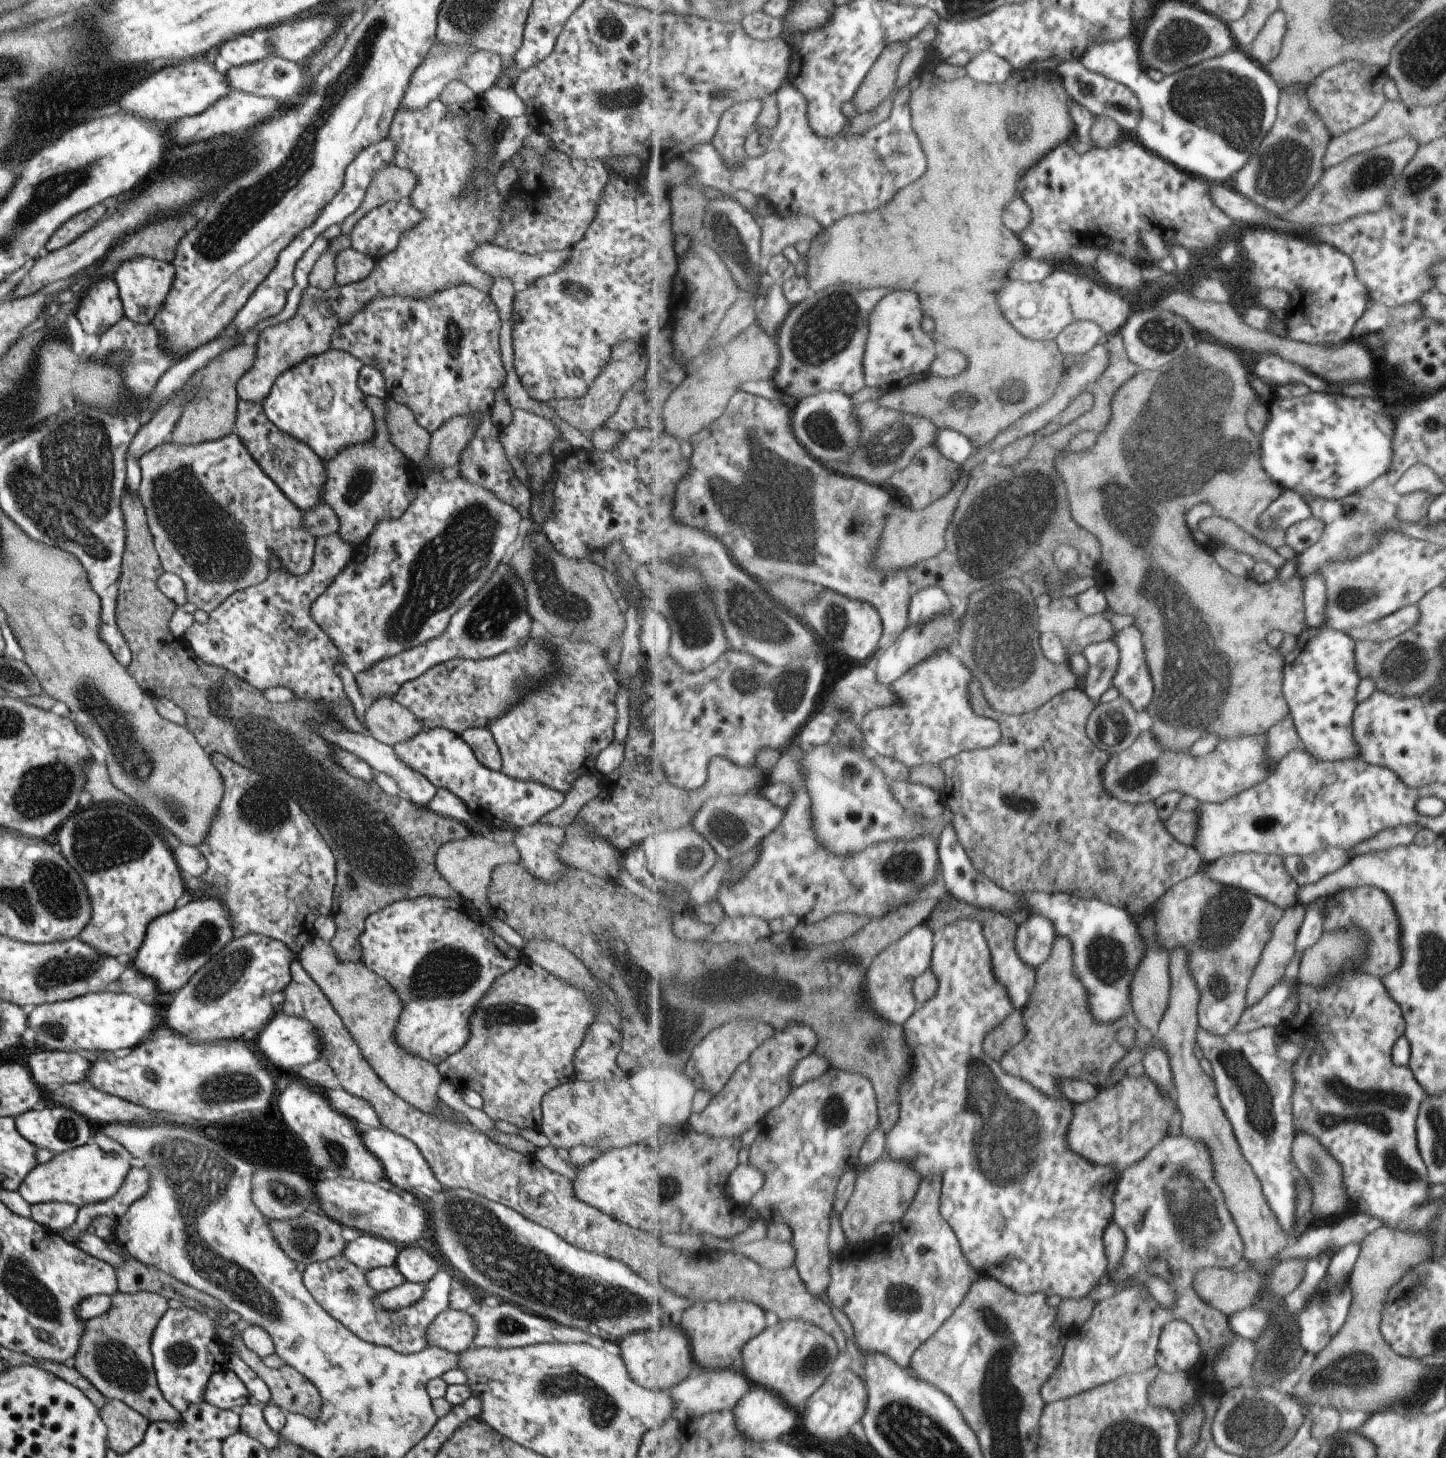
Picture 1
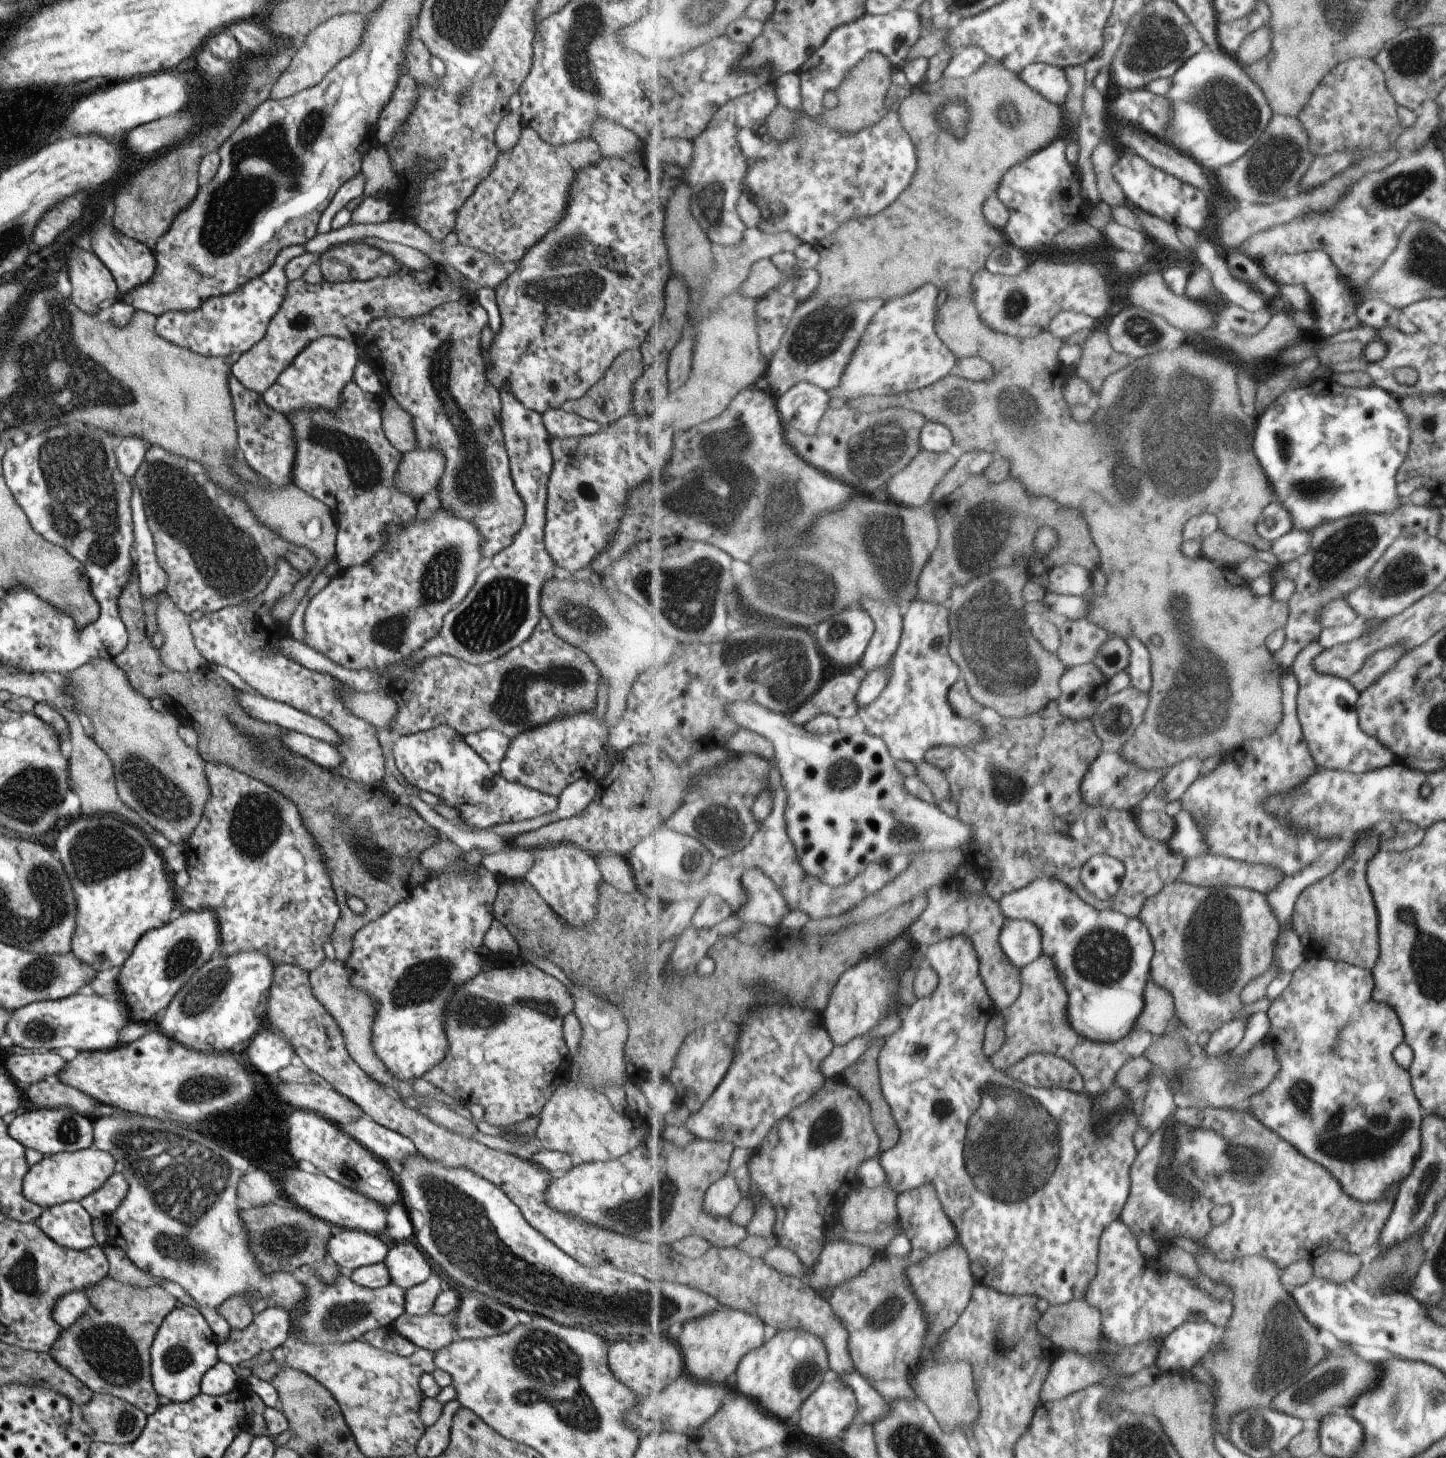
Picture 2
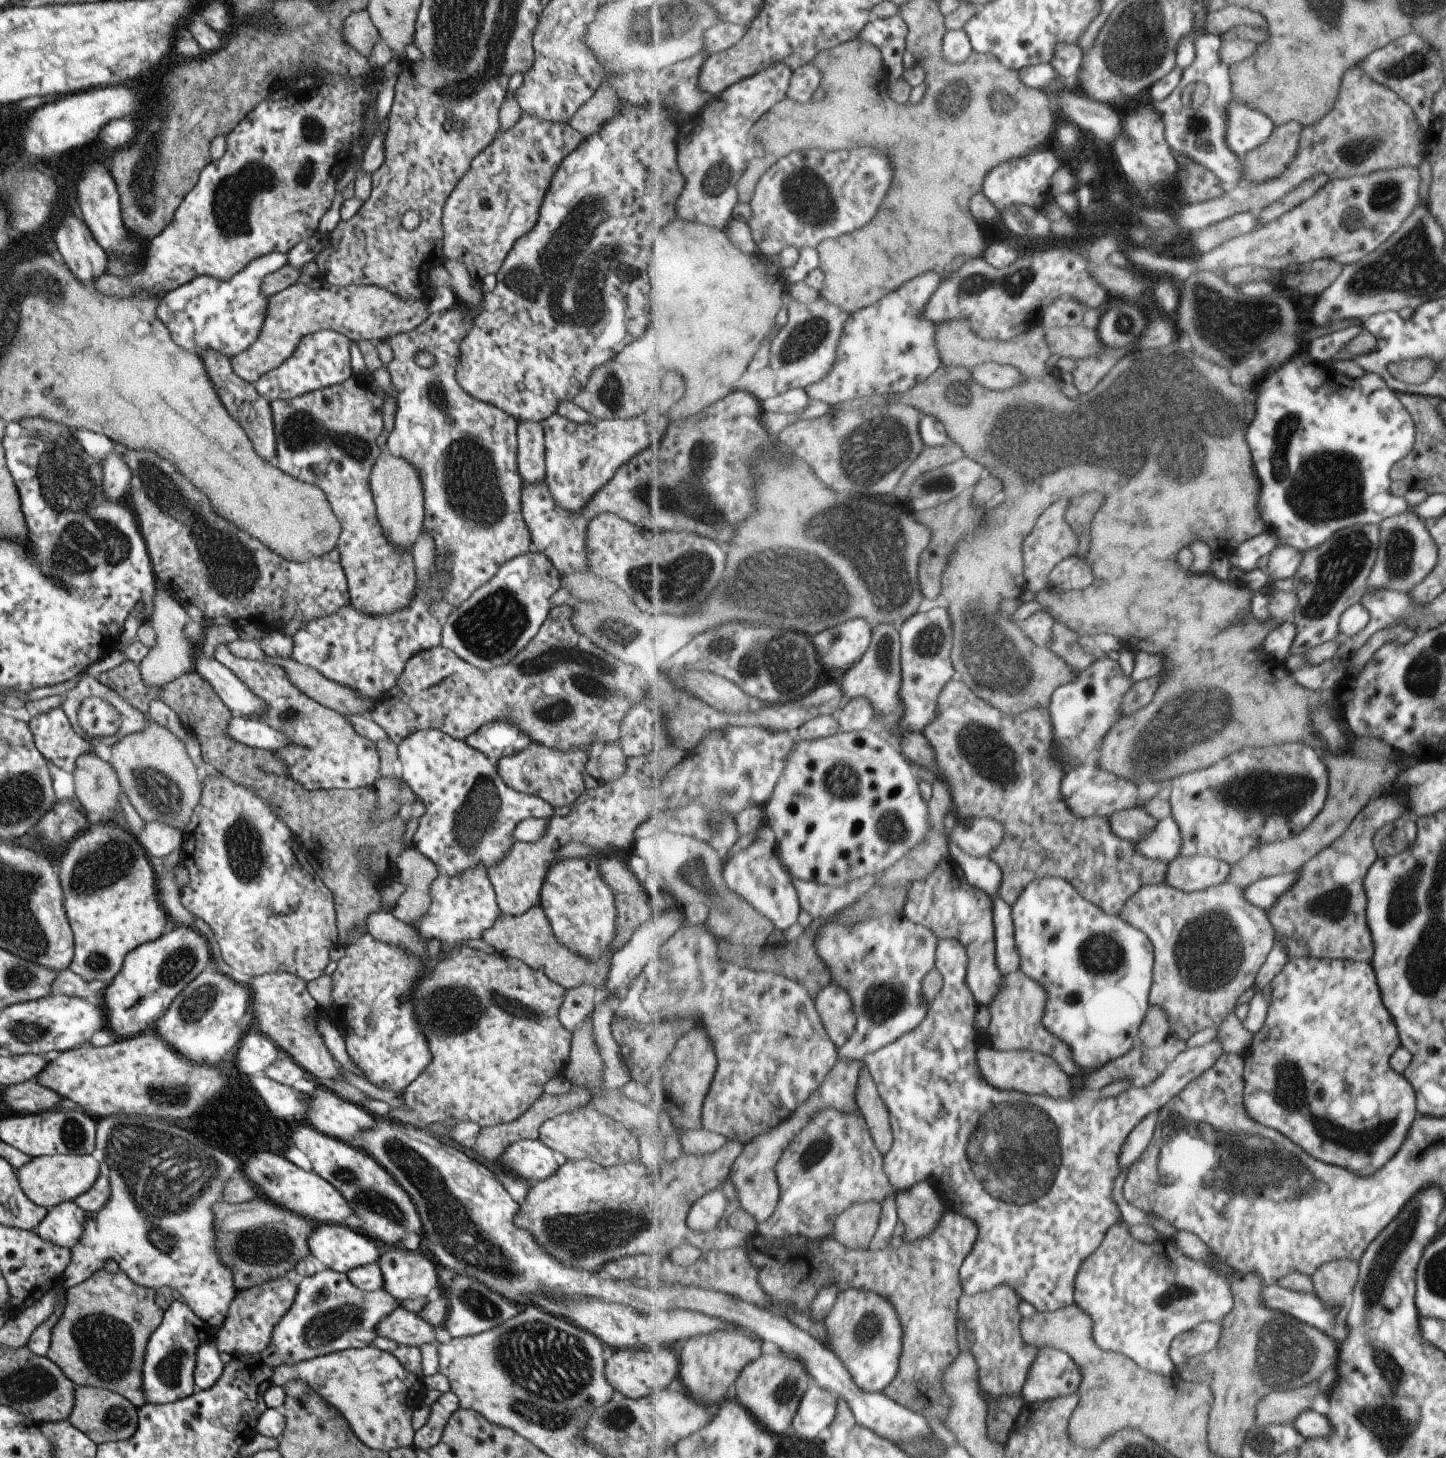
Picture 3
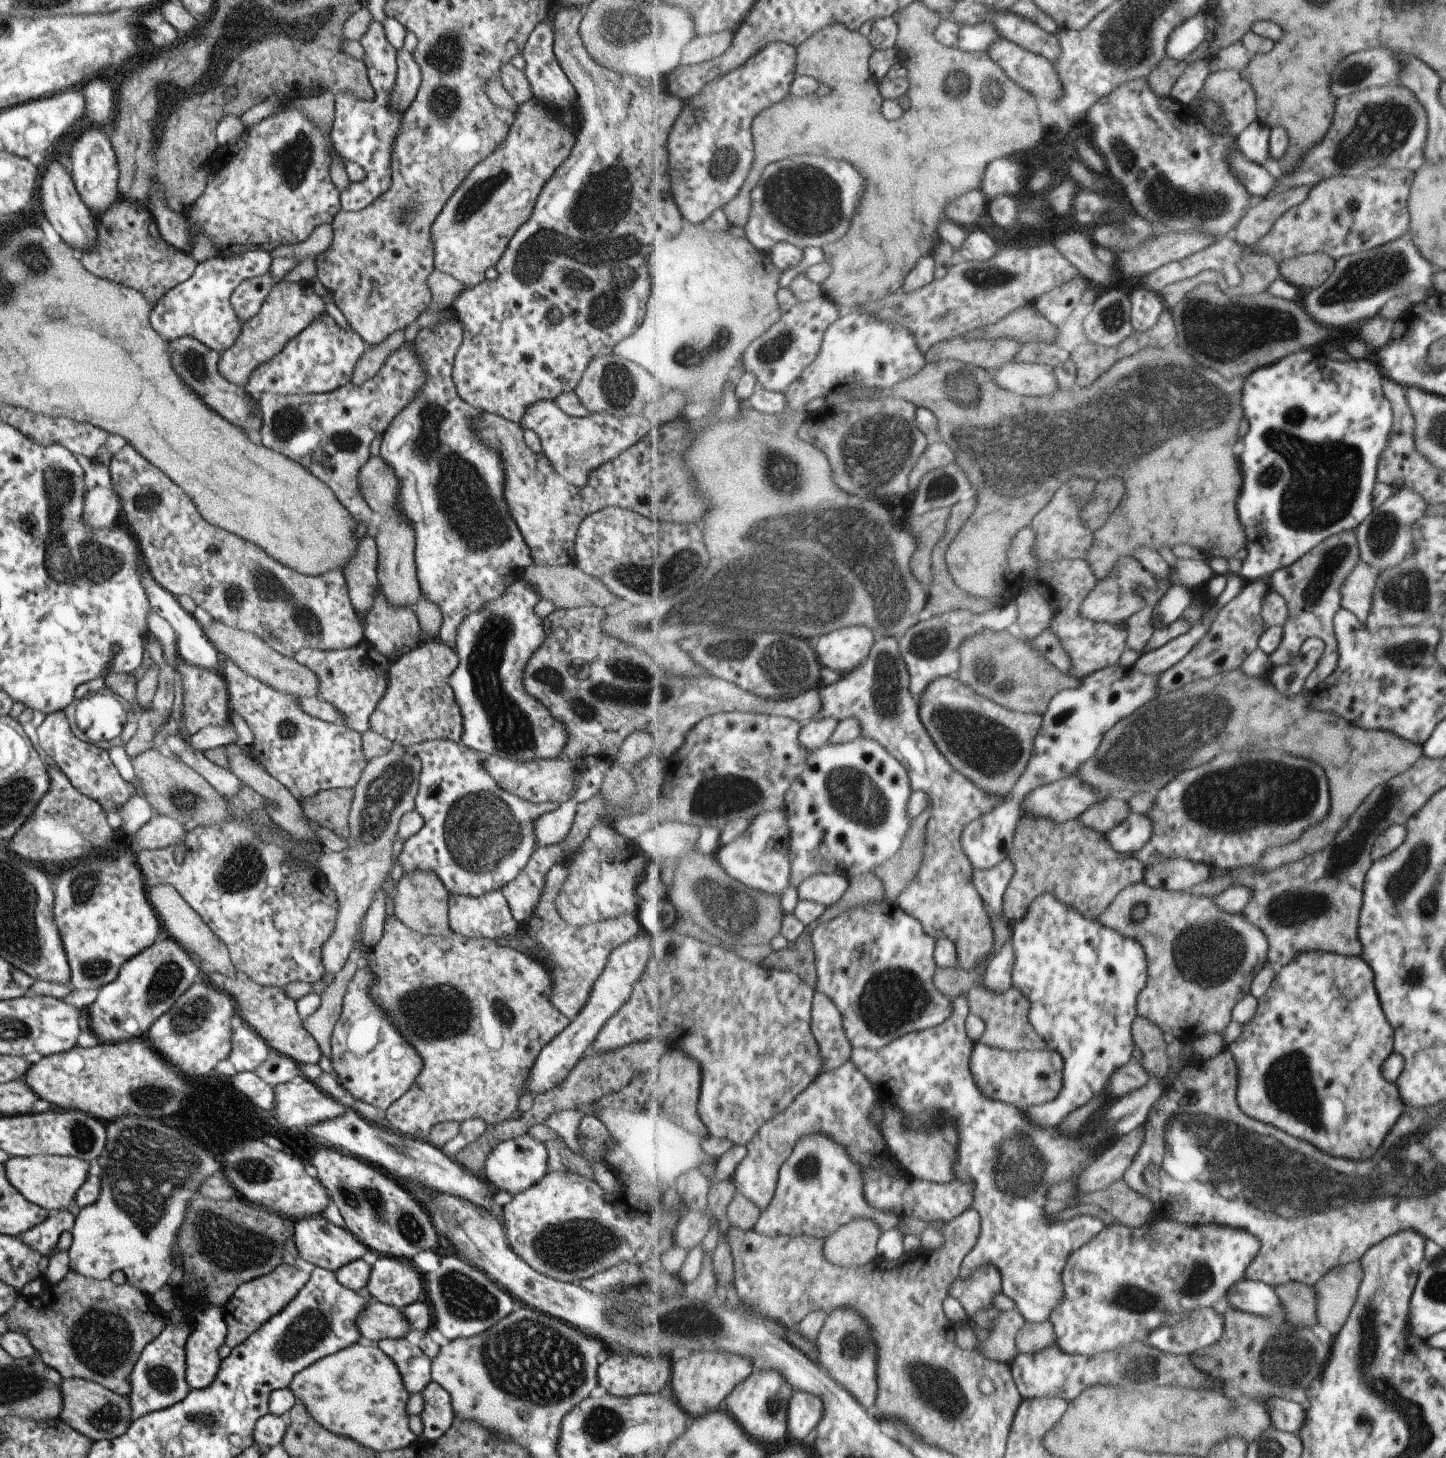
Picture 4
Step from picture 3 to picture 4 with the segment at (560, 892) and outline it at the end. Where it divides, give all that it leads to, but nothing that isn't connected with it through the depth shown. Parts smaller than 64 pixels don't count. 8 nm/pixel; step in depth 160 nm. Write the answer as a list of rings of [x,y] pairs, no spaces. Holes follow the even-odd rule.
[[[555,862],[545,876],[543,894],[531,912],[531,916],[521,922],[519,927],[523,932],[529,932],[539,946],[537,961],[546,970],[551,978],[551,1006],[568,1021],[574,1020],[575,1016],[586,1004],[591,986],[603,972],[607,962],[607,956],[615,948],[630,940],[647,925],[649,918],[636,917],[633,914],[619,914],[615,918],[605,918],[597,922],[589,922],[583,926],[571,926],[555,909],[555,898],[561,890],[563,882],[567,878],[567,864]]]

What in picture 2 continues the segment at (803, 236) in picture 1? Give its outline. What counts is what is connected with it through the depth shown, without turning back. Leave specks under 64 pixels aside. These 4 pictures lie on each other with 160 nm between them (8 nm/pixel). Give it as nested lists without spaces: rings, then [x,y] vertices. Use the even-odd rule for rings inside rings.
[[[763,258],[753,264],[749,278],[743,282],[739,289],[747,298],[753,298],[777,287],[784,280],[783,272],[773,264],[771,258]]]

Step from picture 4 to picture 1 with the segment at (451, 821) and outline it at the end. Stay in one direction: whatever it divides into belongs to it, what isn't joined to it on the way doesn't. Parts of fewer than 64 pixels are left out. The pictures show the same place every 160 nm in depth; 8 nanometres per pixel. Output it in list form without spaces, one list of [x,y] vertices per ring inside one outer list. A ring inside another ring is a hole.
[[[442,727],[422,730],[404,742],[393,744],[391,748],[394,751],[395,757],[402,764],[421,774],[435,789],[441,788],[457,796],[464,803],[471,817],[487,828],[499,827],[501,830],[510,830],[533,825],[539,821],[541,816],[558,808],[564,800],[562,793],[553,791],[541,784],[519,781],[504,776],[500,771],[488,770],[475,759],[471,748],[464,743],[459,735],[455,735],[453,732]]]

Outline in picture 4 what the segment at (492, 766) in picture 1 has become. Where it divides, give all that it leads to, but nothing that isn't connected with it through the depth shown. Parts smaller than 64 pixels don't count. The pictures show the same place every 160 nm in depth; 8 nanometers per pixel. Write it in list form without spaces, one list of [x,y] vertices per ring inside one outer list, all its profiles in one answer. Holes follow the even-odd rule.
[[[513,579],[501,596],[497,594],[495,600],[487,602],[477,612],[469,612],[455,630],[453,650],[457,654],[458,664],[447,684],[453,690],[463,720],[460,743],[471,750],[517,762],[561,757],[567,742],[566,729],[543,708],[543,704],[535,702],[535,698],[531,698],[521,684],[523,666],[527,664],[531,652],[535,652],[543,642],[542,619],[533,612],[533,606],[541,598],[531,584],[525,584],[522,579]]]

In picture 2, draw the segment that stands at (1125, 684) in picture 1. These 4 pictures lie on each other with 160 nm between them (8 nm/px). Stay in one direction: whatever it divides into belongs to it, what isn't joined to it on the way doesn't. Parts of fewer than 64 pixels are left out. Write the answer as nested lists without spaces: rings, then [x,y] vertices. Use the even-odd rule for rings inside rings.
[[[1134,636],[1124,638],[1130,650],[1129,667],[1127,674],[1130,679],[1130,686],[1148,692],[1153,686],[1153,676],[1151,676],[1151,656],[1147,646]]]

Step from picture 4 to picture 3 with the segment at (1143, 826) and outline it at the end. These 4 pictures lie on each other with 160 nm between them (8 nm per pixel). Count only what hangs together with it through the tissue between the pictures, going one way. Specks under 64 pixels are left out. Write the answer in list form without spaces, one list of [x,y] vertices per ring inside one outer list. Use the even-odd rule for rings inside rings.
[[[1174,817],[1165,818],[1159,821],[1151,836],[1136,844],[1145,856],[1170,863],[1183,854],[1183,832]]]

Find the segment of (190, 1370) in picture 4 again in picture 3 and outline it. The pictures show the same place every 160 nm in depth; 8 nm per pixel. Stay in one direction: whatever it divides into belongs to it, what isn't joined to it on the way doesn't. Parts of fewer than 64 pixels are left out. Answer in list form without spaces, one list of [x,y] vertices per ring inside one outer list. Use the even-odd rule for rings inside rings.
[[[211,1330],[208,1342],[201,1344],[195,1352],[195,1359],[194,1391],[205,1391],[219,1380],[224,1366],[215,1348],[214,1330]]]

